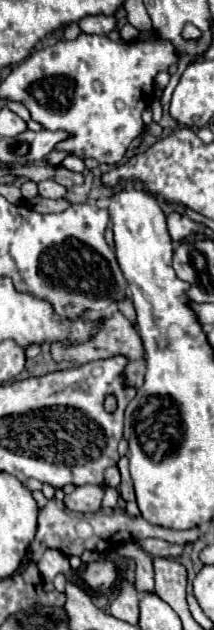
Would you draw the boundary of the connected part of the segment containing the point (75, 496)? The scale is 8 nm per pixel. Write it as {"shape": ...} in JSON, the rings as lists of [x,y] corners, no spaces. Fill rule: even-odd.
{"shape":[[[78,486],[72,494],[64,496],[64,504],[74,512],[96,512],[100,510],[102,496],[102,486]]]}

